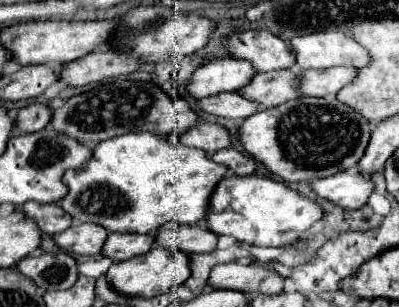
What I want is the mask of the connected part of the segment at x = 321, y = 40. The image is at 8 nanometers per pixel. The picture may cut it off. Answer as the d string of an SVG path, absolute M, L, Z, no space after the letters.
M324 31L292 37L290 45L300 69L326 69L346 63L348 67L362 67L370 61L366 49L342 31Z

